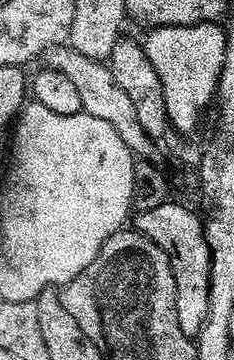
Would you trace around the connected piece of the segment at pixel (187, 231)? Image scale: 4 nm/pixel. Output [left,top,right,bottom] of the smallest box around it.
[132,201,210,337]

